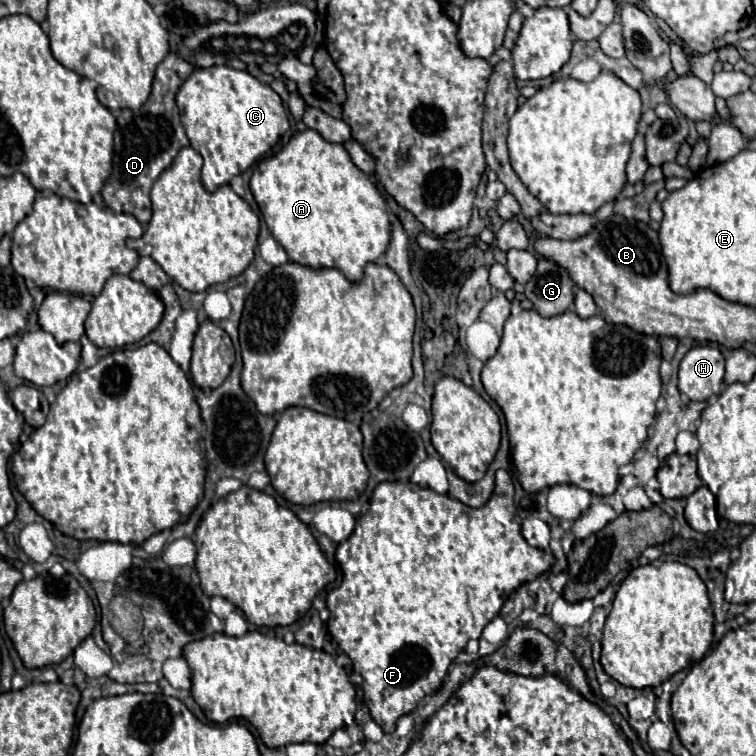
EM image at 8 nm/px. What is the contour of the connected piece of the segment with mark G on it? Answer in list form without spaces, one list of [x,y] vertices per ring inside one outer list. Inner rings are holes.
[[[538,260],[536,274],[526,282],[524,296],[544,318],[564,314],[574,302],[574,282],[566,268],[552,260]]]

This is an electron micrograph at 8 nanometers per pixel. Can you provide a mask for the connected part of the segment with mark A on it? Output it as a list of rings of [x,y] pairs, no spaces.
[[[304,130],[284,146],[276,156],[264,158],[250,178],[250,190],[258,202],[264,222],[272,236],[282,244],[292,262],[312,268],[338,268],[350,282],[362,278],[366,264],[376,262],[390,244],[388,208],[370,176],[366,176],[348,156],[342,144],[324,140],[316,130]]]

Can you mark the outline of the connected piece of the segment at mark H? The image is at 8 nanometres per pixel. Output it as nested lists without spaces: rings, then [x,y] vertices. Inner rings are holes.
[[[694,346],[680,362],[678,390],[690,400],[704,402],[720,392],[724,356],[716,346]]]

